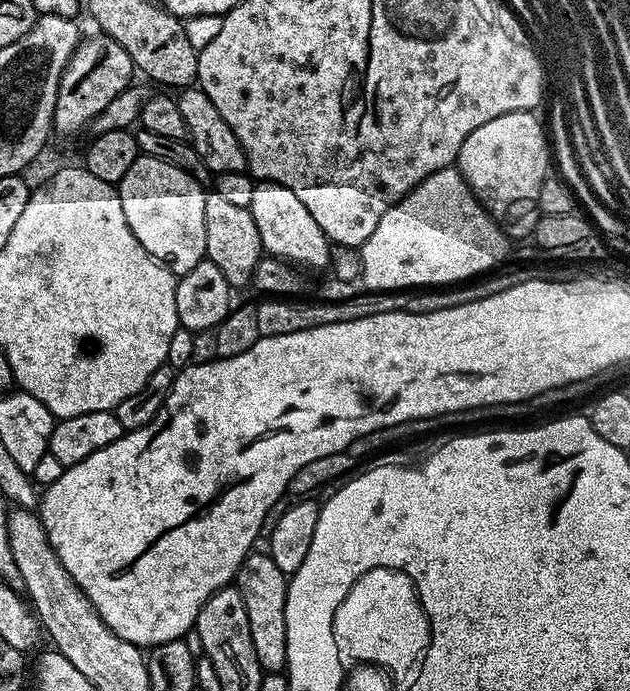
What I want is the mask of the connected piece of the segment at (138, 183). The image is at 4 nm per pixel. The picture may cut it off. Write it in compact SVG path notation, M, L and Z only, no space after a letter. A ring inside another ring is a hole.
M141 154L134 166L126 170L126 178L120 180L118 195L126 222L130 222L130 230L134 230L134 238L175 276L186 275L206 259L206 192L186 170L162 162L162 158Z

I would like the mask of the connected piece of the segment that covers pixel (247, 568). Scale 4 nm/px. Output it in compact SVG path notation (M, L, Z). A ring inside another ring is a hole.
M253 550L236 571L235 587L240 589L242 602L246 602L246 618L250 621L250 642L254 642L254 654L258 654L258 662L265 673L283 673L288 666L286 658L286 594L289 577L278 566L274 566L274 558L267 551Z

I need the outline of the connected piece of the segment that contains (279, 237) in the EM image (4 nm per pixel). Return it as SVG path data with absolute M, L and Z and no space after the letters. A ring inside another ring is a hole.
M271 182L257 183L254 202L250 202L248 209L252 212L254 226L258 226L258 234L262 238L262 246L267 255L287 260L289 264L304 270L329 267L333 245L326 238L326 234L322 234L322 226L314 222L310 210L306 210L301 200L290 190L286 190L286 186Z

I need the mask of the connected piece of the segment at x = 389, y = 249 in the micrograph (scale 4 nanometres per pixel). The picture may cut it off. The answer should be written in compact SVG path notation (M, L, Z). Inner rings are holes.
M455 167L443 168L430 174L430 178L426 178L414 191L386 210L386 214L382 214L382 222L378 222L374 234L370 234L363 248L359 249L363 287L394 292L420 290L425 286L456 286L481 274L491 273L495 269L492 267L503 258L508 243L510 240L505 229L484 211L462 173Z

